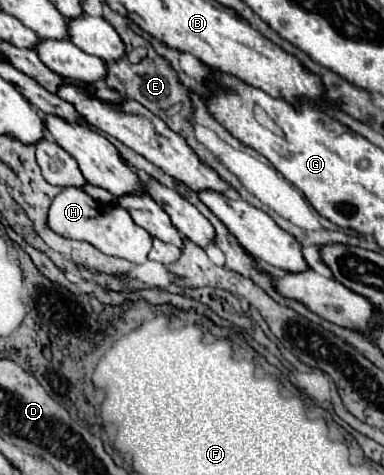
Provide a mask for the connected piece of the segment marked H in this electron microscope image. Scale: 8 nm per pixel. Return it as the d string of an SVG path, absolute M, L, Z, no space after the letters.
M78 187L62 189L62 193L52 201L48 211L48 225L62 237L88 241L102 253L122 257L132 263L144 263L152 247L152 235L144 227L138 227L124 207L98 203Z

